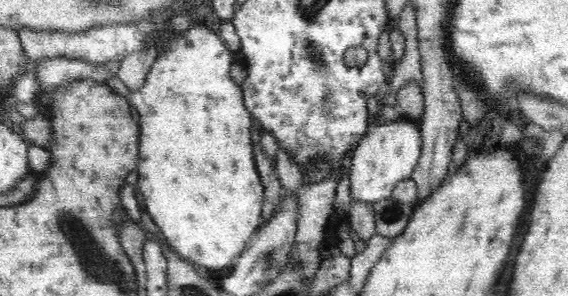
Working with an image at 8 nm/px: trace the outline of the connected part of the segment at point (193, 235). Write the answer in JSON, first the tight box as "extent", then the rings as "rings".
{"extent":[106,26,265,272],"rings":[[[196,26],[189,28],[187,33],[170,43],[169,49],[162,53],[152,65],[151,71],[146,77],[146,84],[137,91],[127,89],[125,84],[120,80],[109,80],[106,85],[114,91],[114,93],[126,97],[126,100],[140,114],[140,148],[139,160],[135,167],[138,171],[138,186],[144,196],[144,206],[146,211],[151,215],[152,220],[158,225],[160,232],[166,239],[168,246],[176,251],[184,260],[193,264],[198,264],[208,268],[211,272],[228,272],[237,258],[244,252],[249,243],[249,238],[260,228],[263,223],[262,208],[264,206],[265,194],[263,184],[255,164],[255,152],[253,152],[252,134],[252,115],[243,102],[243,90],[240,85],[236,85],[230,77],[230,68],[234,64],[240,62],[236,56],[236,52],[232,52],[221,36],[216,32],[212,32],[206,26]]]}

